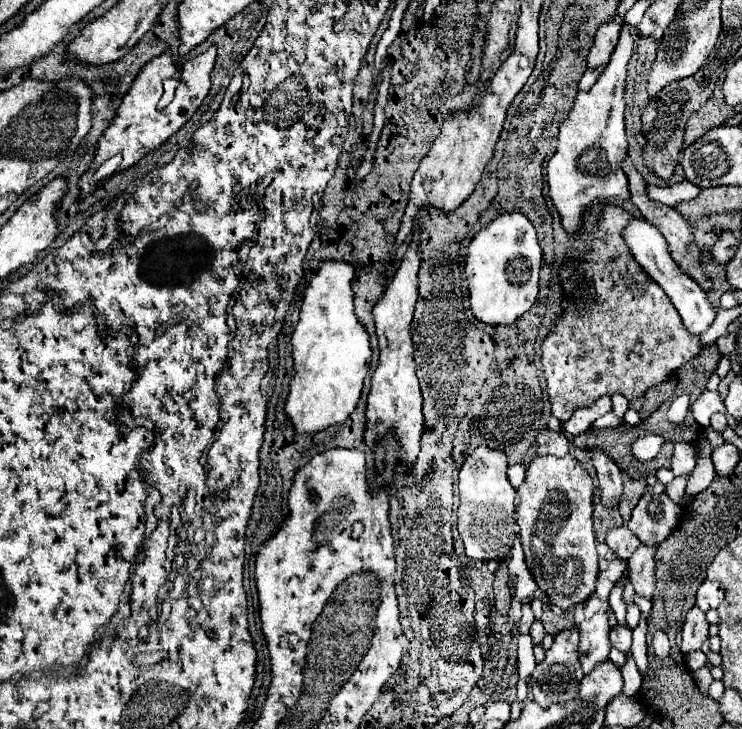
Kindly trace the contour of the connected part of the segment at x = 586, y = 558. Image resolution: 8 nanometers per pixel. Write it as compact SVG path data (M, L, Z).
M570 454L568 456L562 456L562 458L556 458L556 456L536 456L532 458L532 462L528 464L526 468L526 478L522 482L522 486L518 488L518 496L520 496L520 504L516 508L516 522L520 526L520 540L522 540L522 548L524 548L524 554L526 554L526 564L538 584L538 588L548 596L550 604L562 608L562 610L570 610L574 608L576 604L584 604L596 590L596 580L598 580L598 552L596 552L596 536L594 536L594 528L592 528L592 496L594 496L594 488L592 488L592 480L588 476L588 472L584 470L584 466L574 460Z

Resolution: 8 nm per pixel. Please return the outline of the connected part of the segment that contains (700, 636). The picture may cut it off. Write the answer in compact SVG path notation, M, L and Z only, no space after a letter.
M692 608L686 614L686 622L682 626L682 652L692 652L692 650L700 650L700 646L704 644L704 640L708 638L708 622L704 618L704 612L700 612L700 608Z

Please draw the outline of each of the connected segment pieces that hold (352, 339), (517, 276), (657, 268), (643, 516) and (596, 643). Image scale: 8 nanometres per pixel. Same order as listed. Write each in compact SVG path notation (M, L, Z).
M324 262L304 292L300 320L292 334L294 378L290 380L290 392L284 404L284 412L296 434L314 434L342 424L360 400L372 350L368 332L354 314L352 278L352 264Z
M518 212L502 214L482 228L470 242L466 254L466 280L470 310L476 320L490 326L510 326L532 308L538 294L538 272L542 250L532 222Z
M632 216L628 226L622 230L622 238L626 240L630 254L634 256L634 260L644 268L644 272L648 276L652 276L652 280L668 294L668 298L672 300L672 304L676 306L678 314L684 320L684 326L688 328L688 332L692 334L702 334L708 330L708 326L714 322L716 318L716 308L712 306L712 302L708 300L706 292L696 284L696 280L692 280L688 274L682 274L678 270L678 264L672 260L672 256L668 254L668 246L664 244L664 236L660 236L658 228L654 228L650 222L646 222L644 218L636 218Z
M646 492L632 512L628 528L644 544L660 544L680 522L680 508L666 494Z
M592 596L584 604L586 608L586 618L580 624L580 646L578 646L578 658L582 664L584 674L592 672L596 664L602 664L608 658L610 652L610 624L608 624L608 610L610 604L598 600Z

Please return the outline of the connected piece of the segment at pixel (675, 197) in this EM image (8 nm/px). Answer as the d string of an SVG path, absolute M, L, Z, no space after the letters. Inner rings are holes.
M684 180L680 184L672 184L672 186L666 186L666 188L648 186L648 196L652 196L654 200L658 200L666 206L676 206L680 202L688 202L688 200L694 200L696 196L700 196L700 188L694 186L692 182Z

